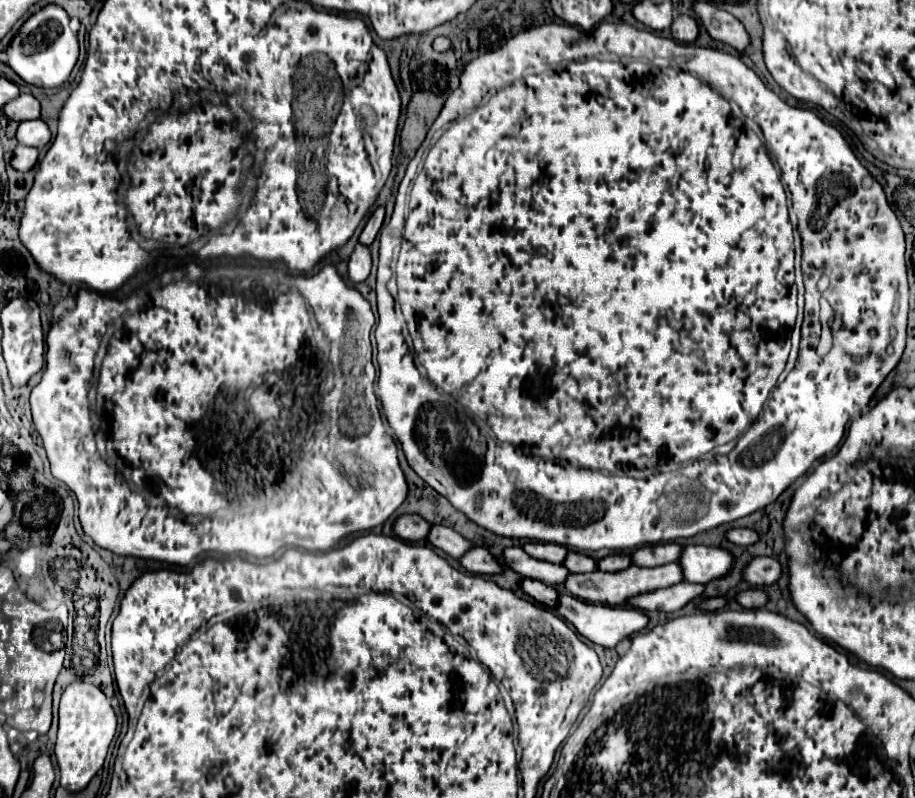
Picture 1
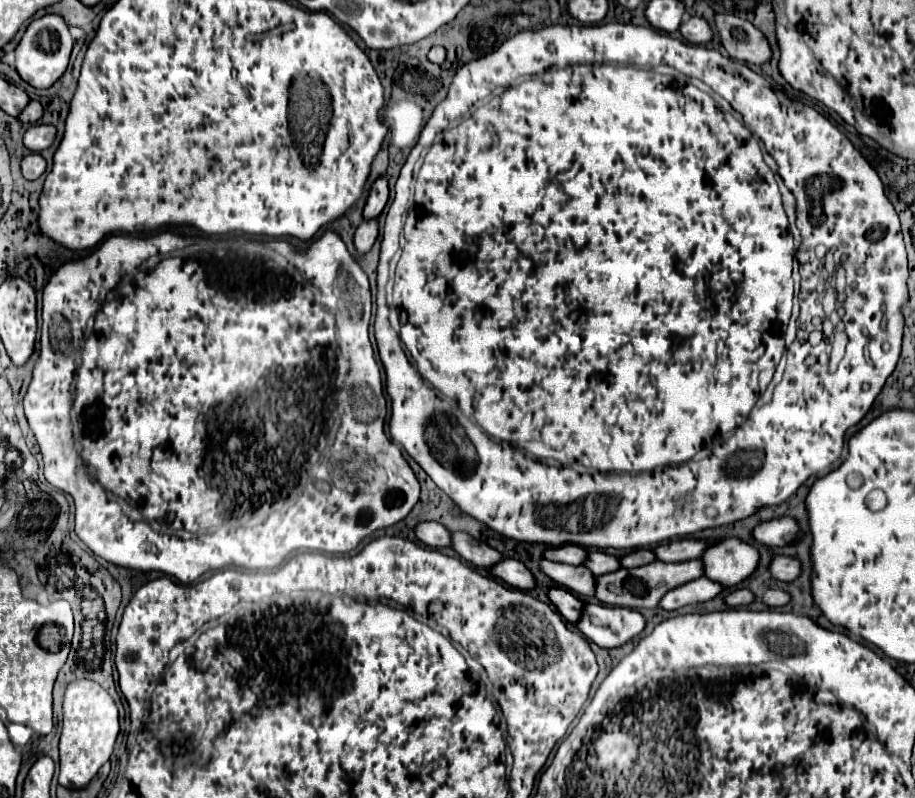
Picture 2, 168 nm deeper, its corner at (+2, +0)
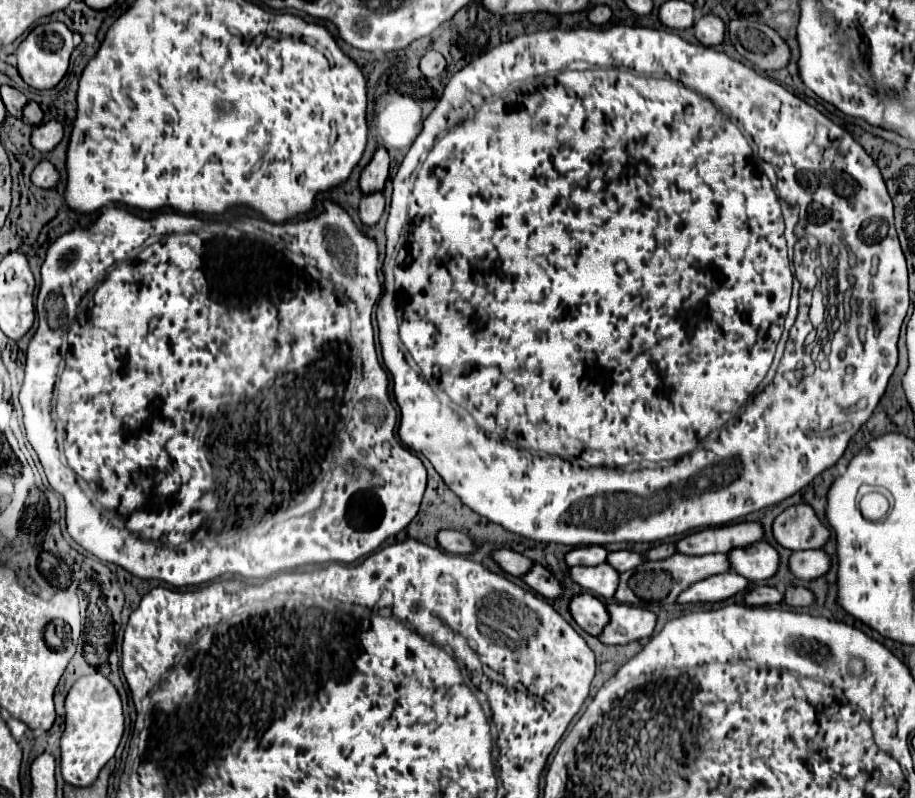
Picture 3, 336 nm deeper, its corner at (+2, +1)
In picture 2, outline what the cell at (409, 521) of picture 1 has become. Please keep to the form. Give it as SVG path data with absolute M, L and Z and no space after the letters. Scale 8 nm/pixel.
M420 523L416 527L416 537L428 545L428 547L448 547L450 545L450 531L446 531L446 527L442 527L440 523Z

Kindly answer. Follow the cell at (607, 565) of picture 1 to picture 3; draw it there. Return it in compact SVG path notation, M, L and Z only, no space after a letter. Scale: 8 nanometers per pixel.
M658 544L658 546L650 548L650 550L646 550L644 552L644 558L646 560L662 560L662 558L668 558L674 552L676 552L674 550L674 544Z

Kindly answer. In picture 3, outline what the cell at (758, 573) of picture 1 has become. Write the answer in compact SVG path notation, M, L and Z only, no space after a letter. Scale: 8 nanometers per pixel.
M798 550L792 552L788 568L796 578L814 580L830 568L830 558L822 550Z

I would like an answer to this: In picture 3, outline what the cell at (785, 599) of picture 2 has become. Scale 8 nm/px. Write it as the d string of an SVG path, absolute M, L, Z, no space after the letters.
M788 586L784 590L784 602L788 606L808 606L814 602L814 594L808 590L808 588L802 588L802 586Z

